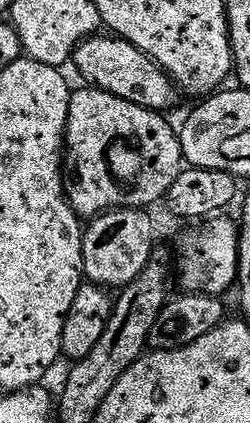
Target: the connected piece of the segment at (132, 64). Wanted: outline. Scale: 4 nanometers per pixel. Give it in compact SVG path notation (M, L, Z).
M101 36L89 37L74 52L73 63L88 78L86 80L101 91L109 92L137 107L158 113L169 112L175 103L177 89L163 68L128 38Z

